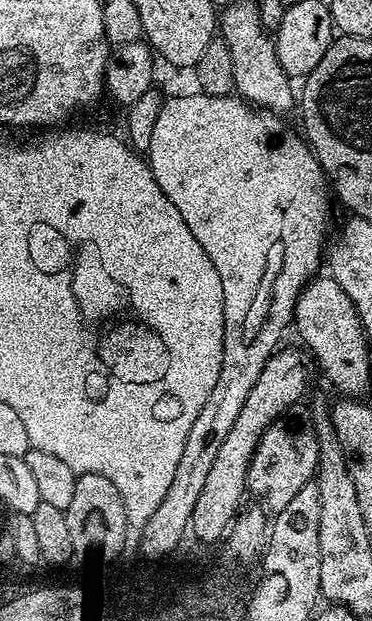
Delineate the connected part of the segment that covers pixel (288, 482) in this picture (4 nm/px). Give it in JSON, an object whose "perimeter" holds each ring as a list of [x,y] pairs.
{"perimeter":[[[278,420],[267,427],[253,453],[249,465],[247,490],[250,495],[261,498],[260,505],[276,512],[287,508],[287,504],[303,484],[314,481],[317,472],[317,437],[308,425],[296,426]]]}

